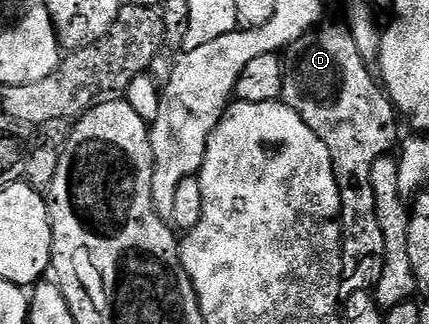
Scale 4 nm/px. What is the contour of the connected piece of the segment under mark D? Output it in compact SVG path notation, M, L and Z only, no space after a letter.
M322 25L313 33L297 39L290 44L288 54L284 59L284 72L282 75L282 97L281 102L286 103L292 110L300 116L308 125L308 129L312 129L312 133L316 133L316 137L320 137L320 141L324 141L324 145L328 145L328 153L334 162L334 176L338 182L340 189L340 201L342 202L342 281L346 285L377 285L380 281L380 273L384 273L384 261L386 254L384 253L384 229L380 229L380 221L376 217L376 193L372 193L372 165L376 165L376 161L382 155L391 154L395 150L396 144L399 142L398 122L400 116L390 101L390 96L380 86L379 80L370 76L371 68L364 61L364 57L360 57L360 49L356 49L356 41L352 41L349 26L342 27L326 27Z

